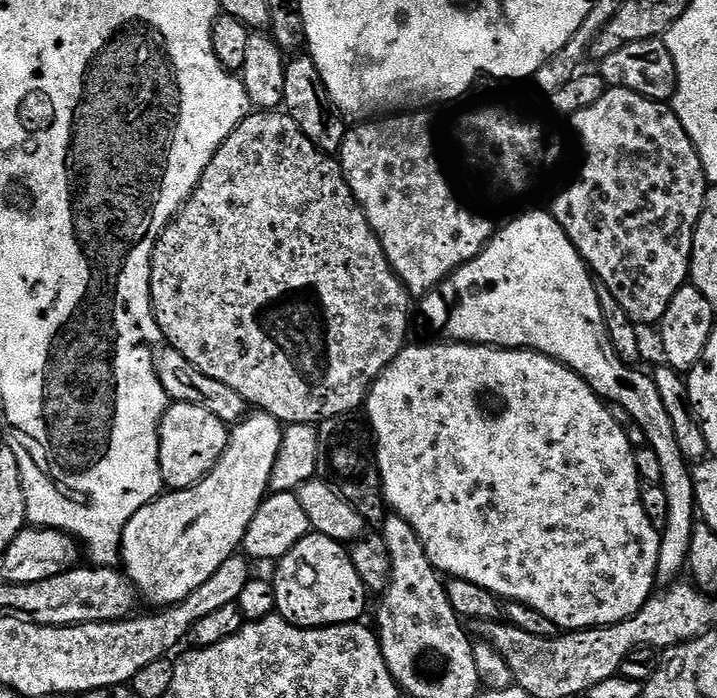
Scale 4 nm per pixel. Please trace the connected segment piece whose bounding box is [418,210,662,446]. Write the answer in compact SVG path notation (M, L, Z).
M551 211L528 212L525 216L520 216L517 220L509 219L497 231L496 235L473 260L466 262L460 269L445 278L441 284L436 285L431 292L419 297L420 304L420 328L425 332L427 339L432 342L451 342L454 344L484 344L487 348L522 348L530 352L540 352L543 356L554 358L560 364L565 364L570 370L574 370L587 384L592 387L597 396L609 405L621 408L629 416L631 423L641 428L645 432L649 445L659 445L660 424L662 428L662 398L656 389L656 381L651 375L643 376L636 372L635 367L623 364L614 350L614 346L608 337L606 322L602 318L602 306L600 305L601 293L598 291L597 281L594 279L589 267L584 263L584 259L578 254L576 247L570 242L570 238L558 226L558 222L553 218Z

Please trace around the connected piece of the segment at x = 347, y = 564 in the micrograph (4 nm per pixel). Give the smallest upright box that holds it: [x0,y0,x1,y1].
[272,532,370,628]

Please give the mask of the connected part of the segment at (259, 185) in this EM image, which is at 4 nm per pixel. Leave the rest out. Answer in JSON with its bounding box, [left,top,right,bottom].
[152,110,410,426]

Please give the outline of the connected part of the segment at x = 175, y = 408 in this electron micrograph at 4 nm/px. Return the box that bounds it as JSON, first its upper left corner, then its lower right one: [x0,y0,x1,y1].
[160,403,229,489]

